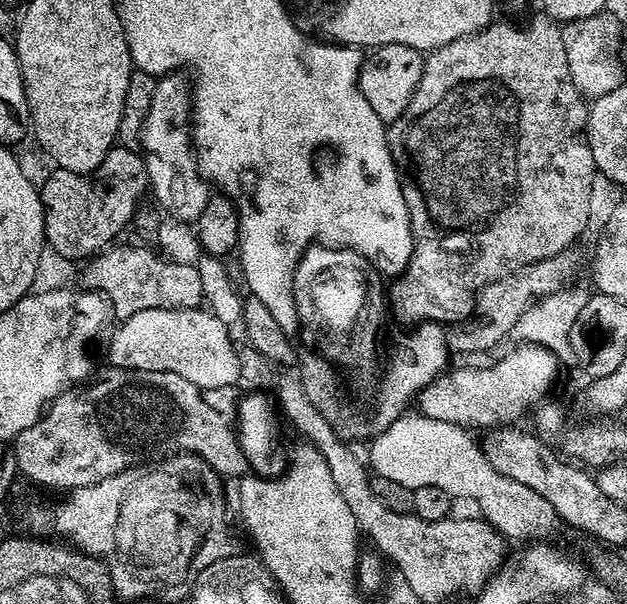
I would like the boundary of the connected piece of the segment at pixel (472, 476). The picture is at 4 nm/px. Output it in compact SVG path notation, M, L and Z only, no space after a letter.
M412 414L412 416L403 416L393 421L383 432L376 436L375 440L371 444L369 458L367 457L367 460L370 469L376 475L390 478L393 480L393 482L399 482L406 488L414 490L417 487L435 486L443 490L443 492L445 492L452 499L457 500L457 498L461 498L463 500L469 500L473 502L480 510L480 512L478 512L480 517L497 529L500 532L500 535L506 539L510 540L511 538L513 540L523 540L522 542L529 542L532 540L541 540L545 537L548 537L545 535L550 532L551 526L557 522L557 517L555 515L555 511L553 510L553 506L551 506L550 503L541 496L541 494L536 494L533 490L530 490L529 486L524 486L521 484L521 482L516 482L511 478L505 478L505 476L501 475L499 471L494 470L493 466L490 466L489 460L485 458L480 443L477 440L474 441L470 436L472 435L466 429L460 427L457 424L441 422L440 419L431 419L428 416L421 416L418 414Z

